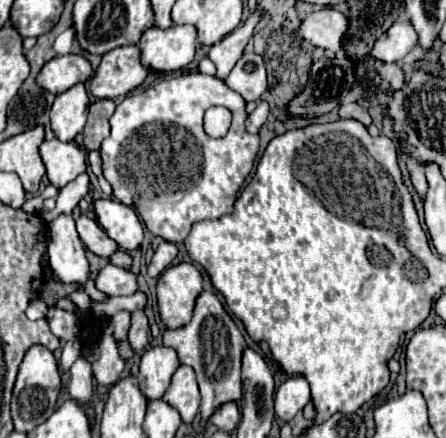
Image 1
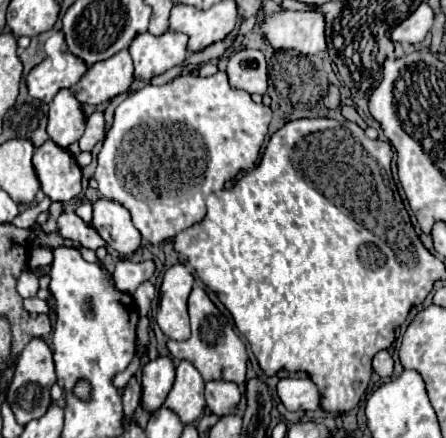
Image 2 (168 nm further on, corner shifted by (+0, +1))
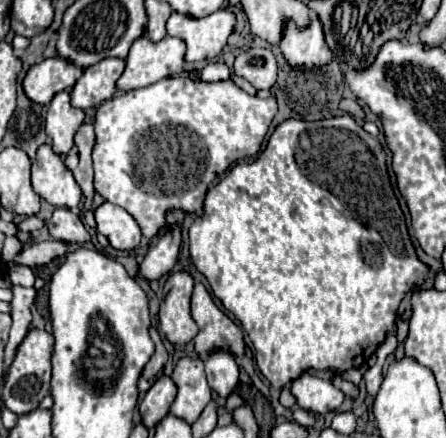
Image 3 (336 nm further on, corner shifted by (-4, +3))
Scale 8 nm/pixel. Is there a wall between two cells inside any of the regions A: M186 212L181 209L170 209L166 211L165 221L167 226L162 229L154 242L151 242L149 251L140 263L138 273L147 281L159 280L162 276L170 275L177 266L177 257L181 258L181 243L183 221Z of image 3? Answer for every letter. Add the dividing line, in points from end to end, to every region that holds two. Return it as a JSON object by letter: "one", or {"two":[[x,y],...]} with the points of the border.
{"A":"one"}

